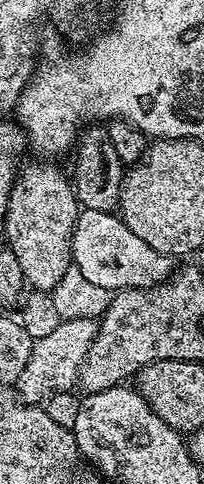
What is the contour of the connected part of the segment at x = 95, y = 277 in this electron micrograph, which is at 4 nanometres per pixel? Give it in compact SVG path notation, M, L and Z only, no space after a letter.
M82 209L77 216L77 223L73 229L73 265L91 280L91 284L99 284L99 288L107 288L110 292L118 290L130 290L131 288L151 288L160 282L169 279L169 275L174 273L174 259L163 252L155 252L151 244L146 244L144 240L139 240L131 228L113 212L95 212L94 210Z

